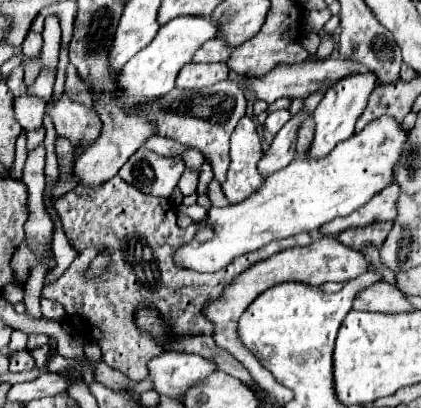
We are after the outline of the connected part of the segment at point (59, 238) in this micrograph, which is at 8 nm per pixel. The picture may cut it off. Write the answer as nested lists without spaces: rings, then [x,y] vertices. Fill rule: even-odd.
[[[54,224],[54,232],[52,232],[52,252],[56,256],[56,268],[46,276],[46,282],[52,282],[56,278],[60,278],[66,268],[72,264],[72,260],[76,258],[76,252],[70,248],[68,240],[66,240],[66,234],[64,234],[64,228],[62,224]]]

